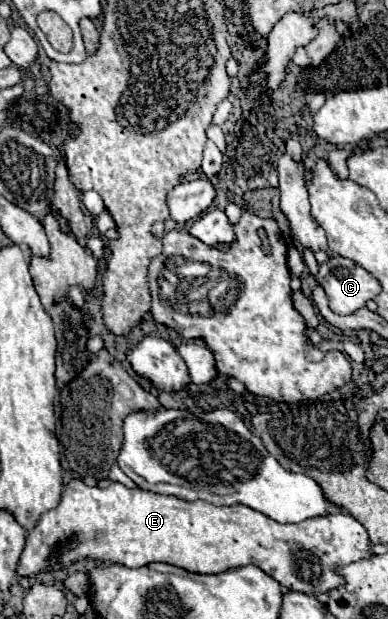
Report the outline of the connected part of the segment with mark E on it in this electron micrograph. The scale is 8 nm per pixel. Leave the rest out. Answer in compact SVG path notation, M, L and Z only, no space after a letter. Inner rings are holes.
M72 480L58 504L58 508L48 510L38 526L28 534L26 548L22 552L18 574L20 576L36 576L46 570L58 570L72 564L78 558L100 558L106 562L122 564L126 568L140 568L150 562L166 562L172 566L186 568L188 572L198 574L220 574L226 570L234 570L240 566L254 564L262 568L266 574L274 576L286 590L304 592L304 594L324 594L344 584L344 578L338 574L338 568L362 560L372 558L372 542L368 538L366 528L348 512L334 512L330 516L320 516L314 520L304 520L302 524L278 524L268 516L246 508L246 506L214 506L202 500L188 502L176 496L146 492L146 490L130 490L118 482L106 488L90 488L82 480ZM68 538L76 538L78 546L64 552L64 556L56 562L50 560L52 546L62 544Z

